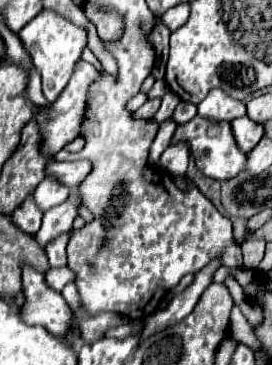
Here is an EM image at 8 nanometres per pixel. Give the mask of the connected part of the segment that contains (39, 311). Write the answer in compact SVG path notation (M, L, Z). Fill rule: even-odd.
M26 267L24 271L24 305L20 307L20 319L26 325L42 325L52 335L60 337L72 325L72 311L64 297L56 293L44 281L42 273Z

